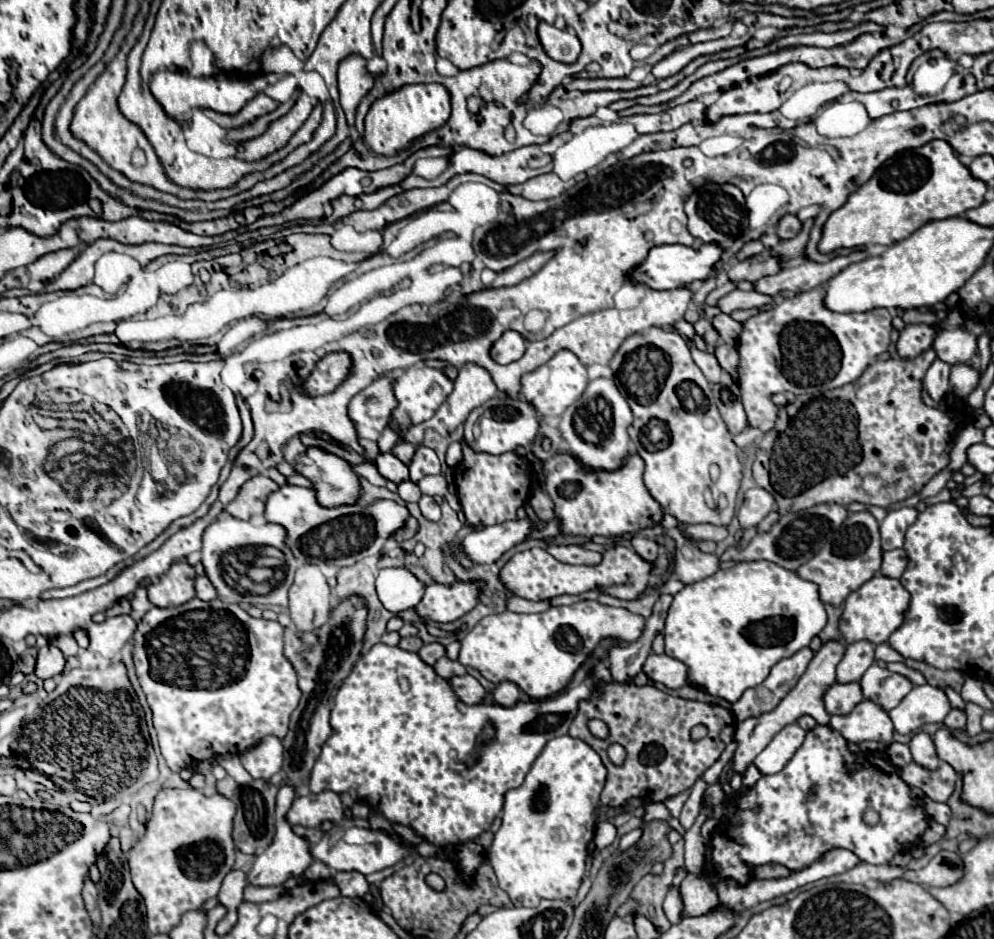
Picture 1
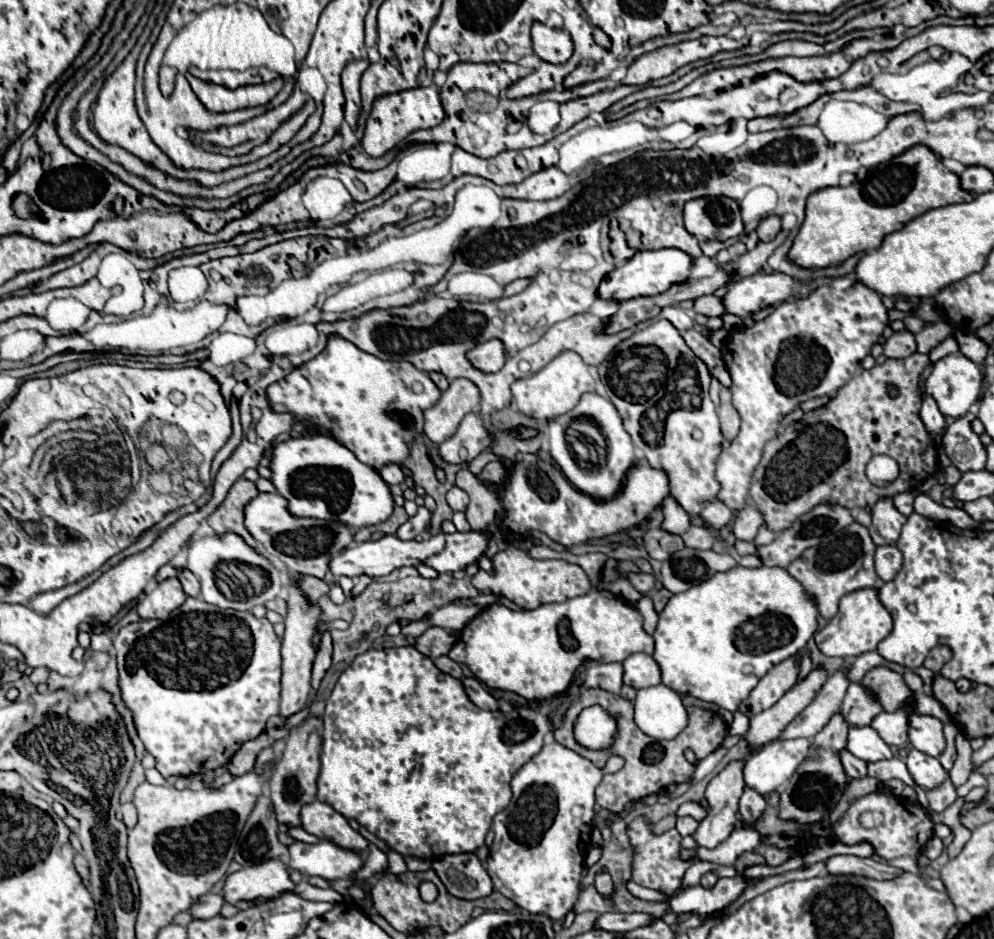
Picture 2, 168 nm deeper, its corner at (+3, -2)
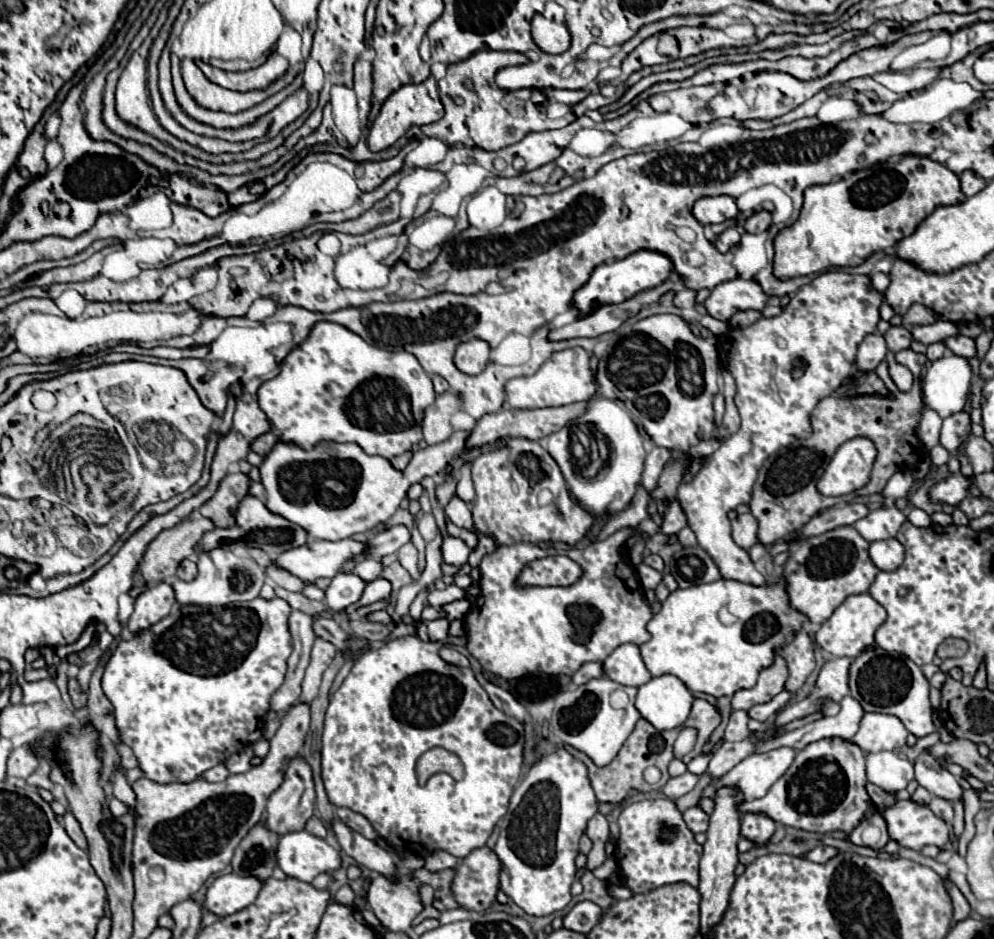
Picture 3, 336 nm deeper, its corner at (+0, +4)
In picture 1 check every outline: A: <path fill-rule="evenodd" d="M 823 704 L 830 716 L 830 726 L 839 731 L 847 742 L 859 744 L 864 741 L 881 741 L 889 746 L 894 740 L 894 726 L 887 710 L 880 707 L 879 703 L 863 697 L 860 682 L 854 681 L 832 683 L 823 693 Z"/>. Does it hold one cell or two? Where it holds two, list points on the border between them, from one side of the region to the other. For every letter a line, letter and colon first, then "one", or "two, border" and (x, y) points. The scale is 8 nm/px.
A: two, border (864, 698), (848, 712), (829, 715)

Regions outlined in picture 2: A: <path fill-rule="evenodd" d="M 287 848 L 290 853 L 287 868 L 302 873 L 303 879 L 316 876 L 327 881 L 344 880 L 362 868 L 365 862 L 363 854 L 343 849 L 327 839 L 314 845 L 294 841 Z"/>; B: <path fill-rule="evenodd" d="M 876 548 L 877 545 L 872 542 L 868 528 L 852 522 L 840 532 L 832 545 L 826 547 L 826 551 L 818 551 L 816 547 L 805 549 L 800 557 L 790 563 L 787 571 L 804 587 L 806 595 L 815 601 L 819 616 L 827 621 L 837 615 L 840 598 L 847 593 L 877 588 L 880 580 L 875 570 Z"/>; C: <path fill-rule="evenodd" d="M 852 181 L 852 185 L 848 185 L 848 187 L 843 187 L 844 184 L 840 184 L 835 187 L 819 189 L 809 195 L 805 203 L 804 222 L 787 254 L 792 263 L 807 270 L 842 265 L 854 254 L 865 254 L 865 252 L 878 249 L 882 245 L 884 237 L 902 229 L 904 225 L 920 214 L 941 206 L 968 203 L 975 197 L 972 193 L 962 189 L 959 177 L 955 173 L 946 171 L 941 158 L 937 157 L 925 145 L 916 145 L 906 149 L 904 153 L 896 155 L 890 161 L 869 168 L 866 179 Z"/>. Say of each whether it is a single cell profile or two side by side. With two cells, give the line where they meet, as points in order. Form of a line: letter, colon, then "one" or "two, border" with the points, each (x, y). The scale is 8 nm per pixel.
A: one
B: one
C: one

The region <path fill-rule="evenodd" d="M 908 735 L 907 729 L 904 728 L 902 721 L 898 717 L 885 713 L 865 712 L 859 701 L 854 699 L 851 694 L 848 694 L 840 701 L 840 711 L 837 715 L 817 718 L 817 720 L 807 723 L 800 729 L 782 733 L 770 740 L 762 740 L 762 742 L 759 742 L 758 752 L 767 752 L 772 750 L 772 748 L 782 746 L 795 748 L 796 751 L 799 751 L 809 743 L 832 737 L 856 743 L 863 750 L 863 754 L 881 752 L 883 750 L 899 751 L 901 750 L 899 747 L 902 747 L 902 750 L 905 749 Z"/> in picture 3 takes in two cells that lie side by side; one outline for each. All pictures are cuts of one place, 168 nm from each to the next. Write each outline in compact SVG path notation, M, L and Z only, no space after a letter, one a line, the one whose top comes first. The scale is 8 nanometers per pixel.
M851 694L845 695L840 701L840 711L837 715L817 718L800 729L782 733L770 740L762 740L759 742L758 752L767 752L782 746L799 751L809 743L832 737L850 740L857 734L865 713L857 699Z
M866 712L857 734L850 741L856 743L863 750L863 754L883 750L899 751L899 747L905 749L908 735L907 729L898 717Z

